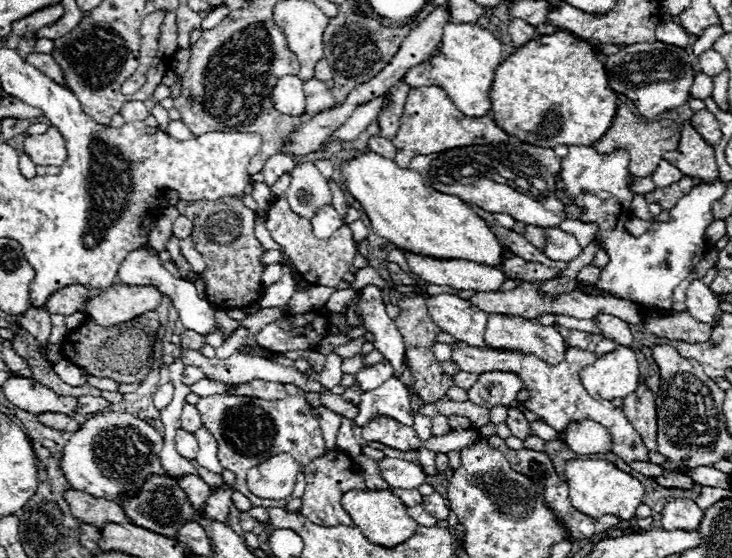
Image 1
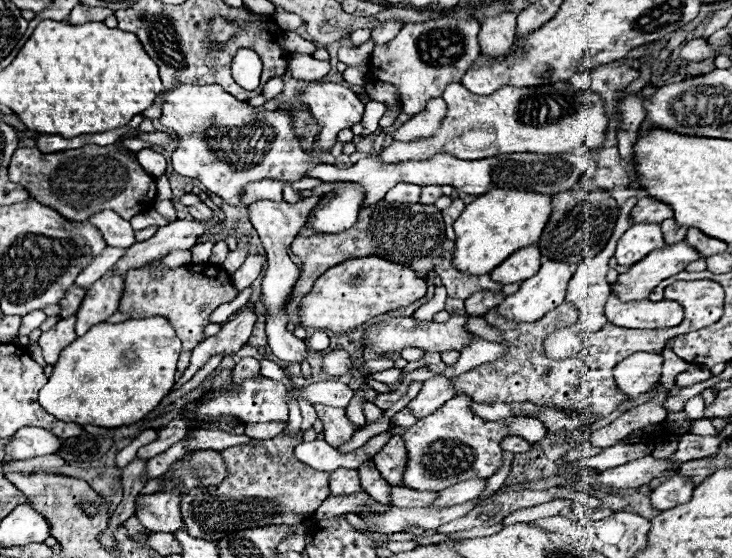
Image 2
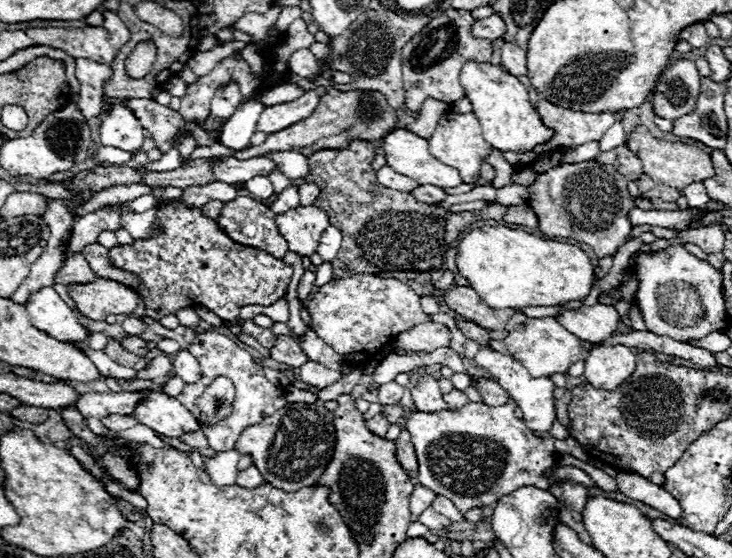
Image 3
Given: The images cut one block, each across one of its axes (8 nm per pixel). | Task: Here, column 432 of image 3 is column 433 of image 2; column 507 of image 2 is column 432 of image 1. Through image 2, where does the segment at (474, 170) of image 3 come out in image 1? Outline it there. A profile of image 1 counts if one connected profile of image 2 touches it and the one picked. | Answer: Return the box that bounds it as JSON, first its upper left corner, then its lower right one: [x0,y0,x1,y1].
[392,86,510,168]

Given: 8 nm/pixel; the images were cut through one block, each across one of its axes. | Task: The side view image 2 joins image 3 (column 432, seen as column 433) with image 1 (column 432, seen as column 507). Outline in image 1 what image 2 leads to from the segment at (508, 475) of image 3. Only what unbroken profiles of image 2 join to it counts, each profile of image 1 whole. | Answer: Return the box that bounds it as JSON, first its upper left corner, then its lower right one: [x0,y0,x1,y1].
[432,414,452,436]

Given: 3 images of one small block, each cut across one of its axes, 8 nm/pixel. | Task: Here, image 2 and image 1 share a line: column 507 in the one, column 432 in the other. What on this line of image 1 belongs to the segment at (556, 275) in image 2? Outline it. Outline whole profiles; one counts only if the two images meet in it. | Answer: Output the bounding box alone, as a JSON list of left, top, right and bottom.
[426,294,488,348]

